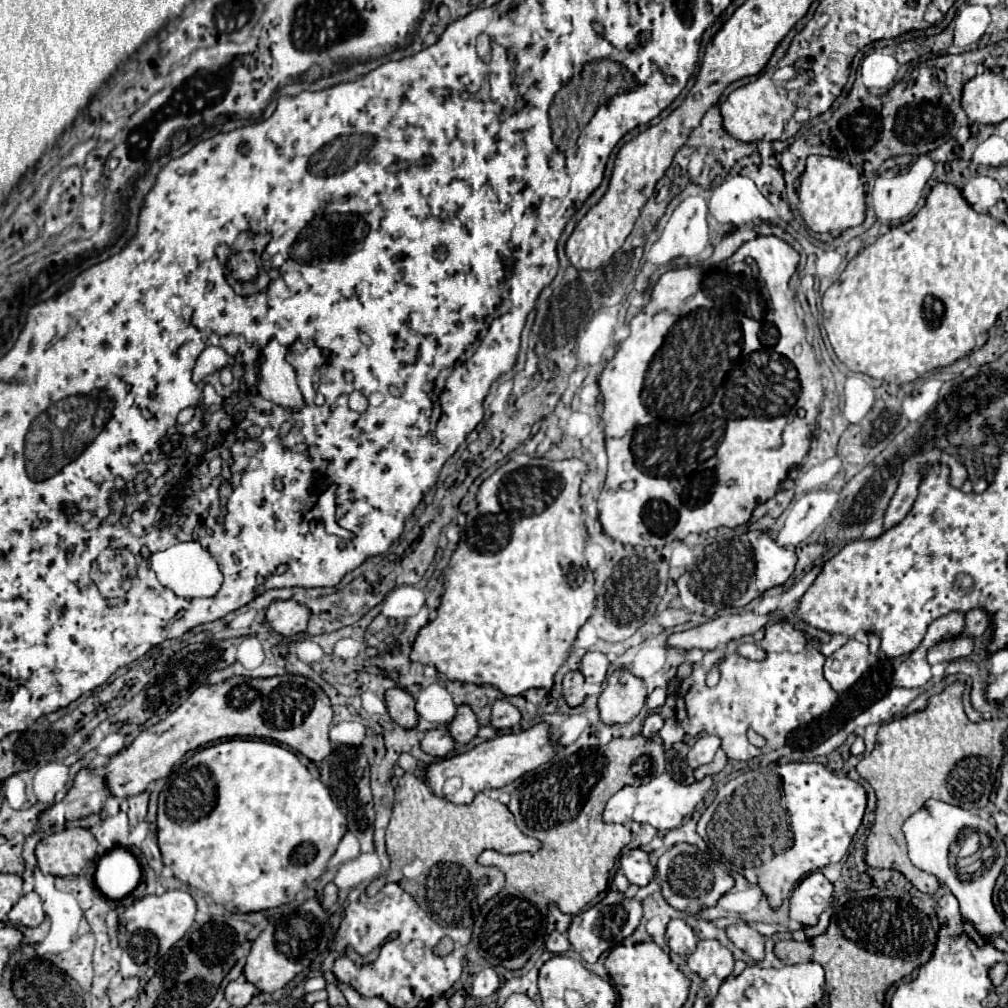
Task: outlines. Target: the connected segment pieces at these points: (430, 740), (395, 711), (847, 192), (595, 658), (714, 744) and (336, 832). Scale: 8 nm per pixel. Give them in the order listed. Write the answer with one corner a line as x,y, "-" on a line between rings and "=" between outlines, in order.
431,729
431,731
425,733
425,737
421,741
421,749
425,753
429,753
431,757
443,759
443,757
447,757
455,749
455,741
453,741
453,737
445,729
443,731
=
389,689
385,693
385,703
389,709
391,719
401,725
403,729
413,729
417,727
417,711
413,707
415,699
405,691
405,689
=
810,155
807,159
807,169
801,175
801,185
797,193
799,193
801,217
807,223
807,227
815,233
845,231
865,221
866,193
860,172
858,168
851,167
841,159
=
589,651
583,657
581,673
583,673
587,683
603,683
605,677
607,677
607,667
609,667
609,661
607,661
607,657
603,653
=
705,735
705,737
697,739
697,743
689,749
687,765
691,769
697,769
701,765
711,763
719,747
721,747
721,739
717,739
717,735
=
233,739
233,741
221,741
215,745
209,745
205,749
199,749
193,757
189,757
187,761
183,761
181,765
177,765
161,795
159,795
159,811
157,811
157,839
159,839
159,849
163,855
163,863
167,867
171,867
173,875
177,879
181,879
183,883
189,883
191,887
203,891
205,895
213,897
215,903
223,905
227,911
231,913
253,913
253,911
265,911
271,907
279,907
285,905
289,901
295,899
295,893
299,889
303,889
307,883
315,881
323,869
327,867
331,855
335,853
341,837
347,833
347,819
345,815
339,811
339,807
335,805
335,801
331,799
329,789
315,779
307,767
303,767
299,763
299,759
295,757
295,753
291,753
289,749
277,745
277,743
267,743
267,741
249,741
249,739

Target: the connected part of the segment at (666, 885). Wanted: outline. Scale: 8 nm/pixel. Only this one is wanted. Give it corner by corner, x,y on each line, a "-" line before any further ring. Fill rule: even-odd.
679,843
675,847
671,847
665,855
659,857
657,861
657,875
661,879
661,891
665,901
683,913
699,913
705,907
713,907
721,895
725,895
727,891
733,889
735,881
733,877
727,873
725,865
721,863
707,863
699,857
693,857
693,845
689,843

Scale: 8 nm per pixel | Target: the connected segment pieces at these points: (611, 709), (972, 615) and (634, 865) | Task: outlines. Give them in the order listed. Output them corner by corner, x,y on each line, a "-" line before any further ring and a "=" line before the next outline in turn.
615,669
607,677
607,685
599,697
601,721
607,725
629,723
637,717
647,697
643,679
635,677
627,669
=
973,609
965,613
965,631
967,637
979,637
989,627
989,613
985,609
=
625,849
621,853
621,869
629,883
635,883
639,887
647,885
653,879
653,865
649,863
649,853
643,849

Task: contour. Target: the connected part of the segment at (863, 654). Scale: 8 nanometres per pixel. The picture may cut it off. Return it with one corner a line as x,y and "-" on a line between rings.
849,639
841,649
825,659
825,679
841,693
849,689
869,667
869,649
865,643

